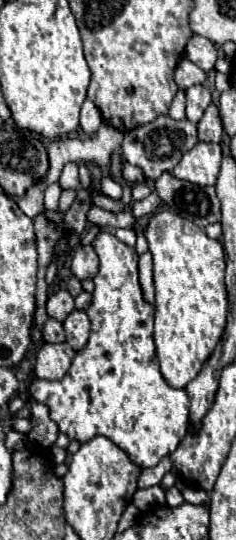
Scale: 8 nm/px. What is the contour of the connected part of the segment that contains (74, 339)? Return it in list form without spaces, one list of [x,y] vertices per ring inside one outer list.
[[[75,309],[75,311],[63,321],[63,325],[65,325],[65,333],[67,333],[67,343],[69,343],[75,351],[81,349],[81,347],[87,343],[89,327],[91,327],[87,313]]]

